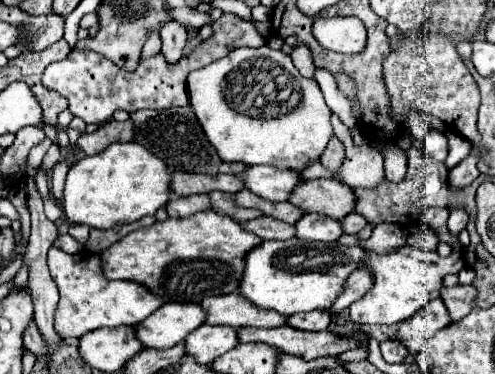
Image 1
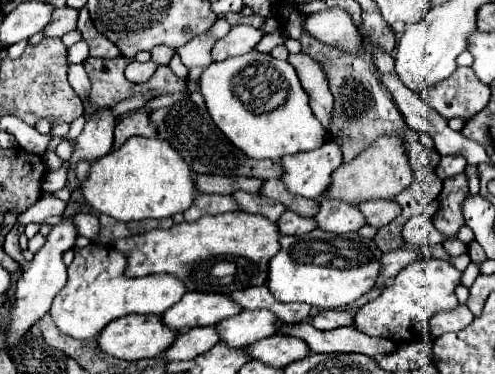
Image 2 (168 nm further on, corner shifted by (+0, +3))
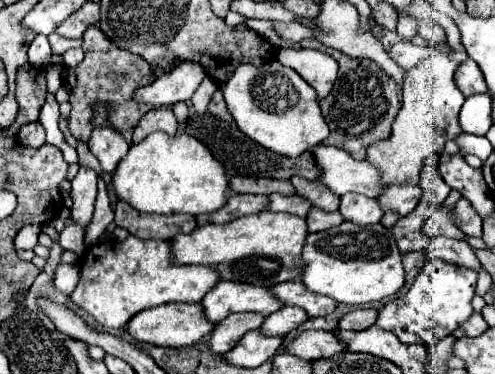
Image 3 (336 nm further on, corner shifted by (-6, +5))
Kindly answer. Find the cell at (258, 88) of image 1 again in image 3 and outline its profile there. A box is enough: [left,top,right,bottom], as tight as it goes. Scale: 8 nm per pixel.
[222,61,328,157]

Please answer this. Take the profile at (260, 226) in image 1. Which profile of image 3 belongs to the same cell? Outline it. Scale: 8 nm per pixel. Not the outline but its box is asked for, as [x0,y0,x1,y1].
[306,207,344,233]

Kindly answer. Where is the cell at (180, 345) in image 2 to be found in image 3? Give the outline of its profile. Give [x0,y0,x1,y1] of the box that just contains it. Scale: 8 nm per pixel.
[210,313,264,353]

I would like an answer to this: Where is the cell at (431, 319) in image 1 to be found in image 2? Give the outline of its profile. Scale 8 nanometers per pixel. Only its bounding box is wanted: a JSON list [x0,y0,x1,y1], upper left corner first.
[428,305,474,337]

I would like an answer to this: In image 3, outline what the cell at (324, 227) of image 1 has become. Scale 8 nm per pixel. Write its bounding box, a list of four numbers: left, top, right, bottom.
[340,193,384,225]

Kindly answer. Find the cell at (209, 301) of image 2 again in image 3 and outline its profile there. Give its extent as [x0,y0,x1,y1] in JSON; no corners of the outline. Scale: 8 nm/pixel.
[202,281,284,323]

